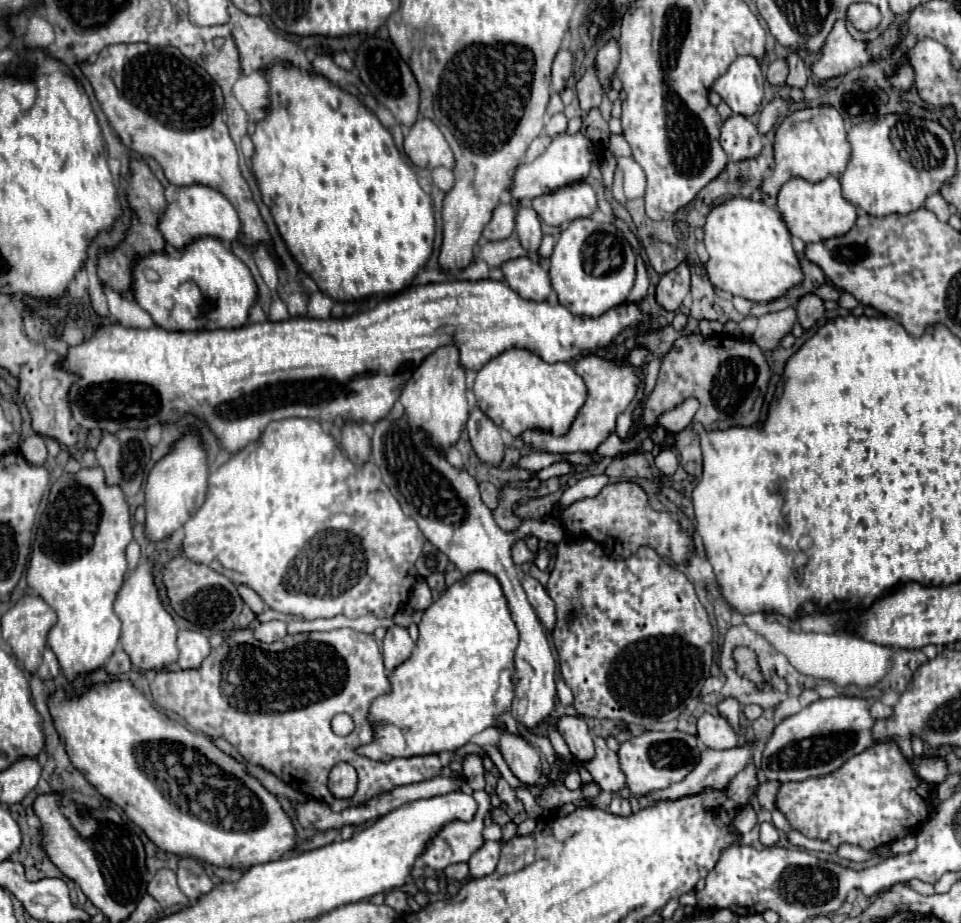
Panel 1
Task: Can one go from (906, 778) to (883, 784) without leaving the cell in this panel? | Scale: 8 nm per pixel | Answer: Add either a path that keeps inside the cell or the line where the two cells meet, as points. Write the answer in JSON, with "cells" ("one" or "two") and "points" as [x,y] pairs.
{"cells":"one","points":[[894,790]]}

